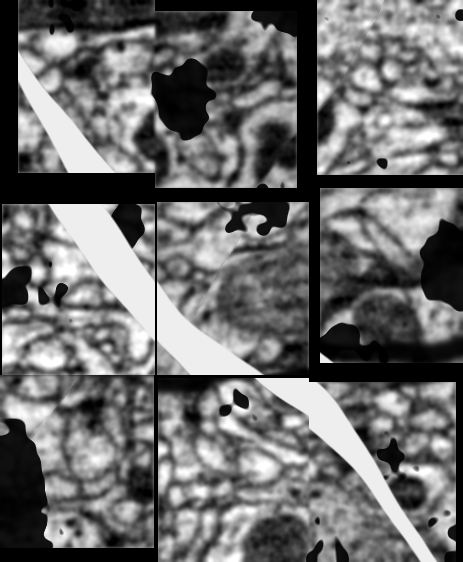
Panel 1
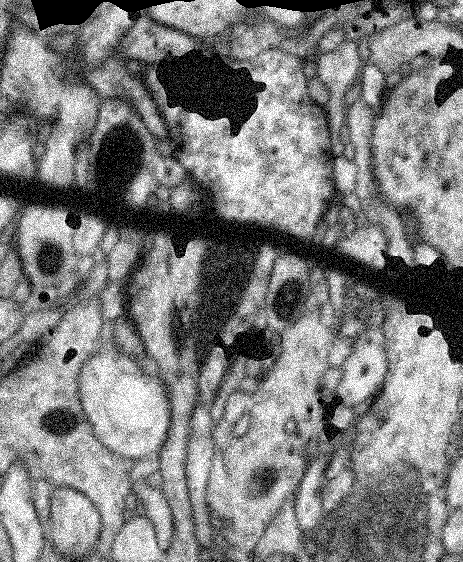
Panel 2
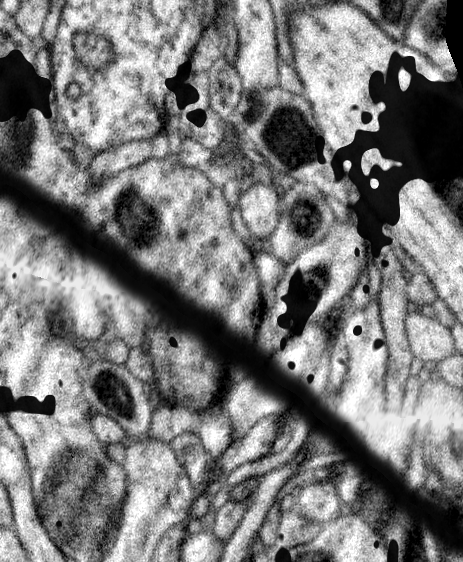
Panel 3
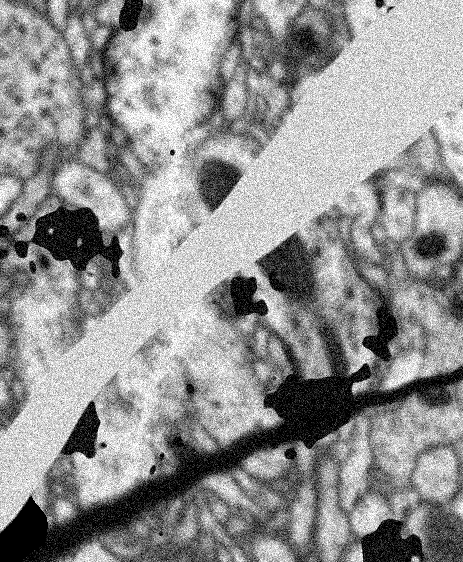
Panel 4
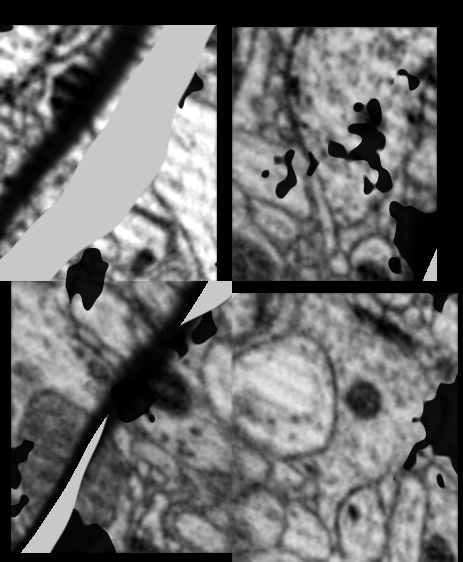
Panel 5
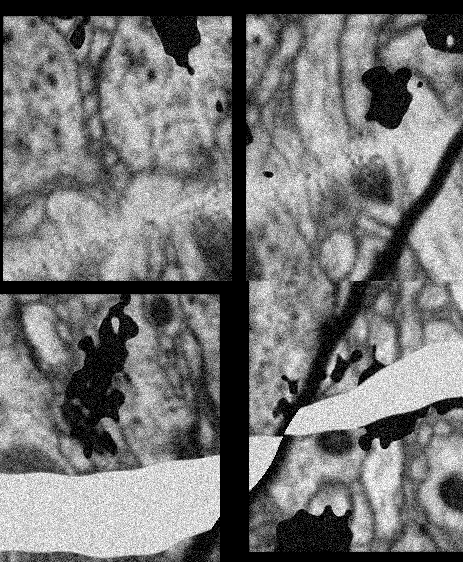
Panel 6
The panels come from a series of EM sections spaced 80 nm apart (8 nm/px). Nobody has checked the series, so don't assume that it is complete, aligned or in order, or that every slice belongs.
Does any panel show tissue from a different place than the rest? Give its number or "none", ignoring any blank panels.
1

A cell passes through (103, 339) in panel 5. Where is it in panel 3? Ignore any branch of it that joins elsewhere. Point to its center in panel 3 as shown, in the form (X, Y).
(87, 320)

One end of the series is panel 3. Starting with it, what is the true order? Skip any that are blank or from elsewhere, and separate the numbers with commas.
3, 6, 4, 2, 5

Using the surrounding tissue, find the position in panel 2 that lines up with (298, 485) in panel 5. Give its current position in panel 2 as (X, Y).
(139, 495)

